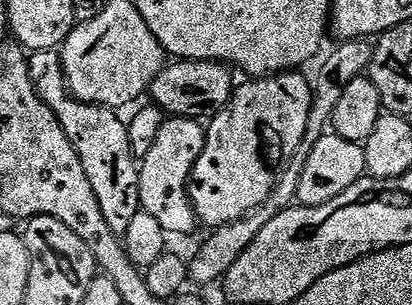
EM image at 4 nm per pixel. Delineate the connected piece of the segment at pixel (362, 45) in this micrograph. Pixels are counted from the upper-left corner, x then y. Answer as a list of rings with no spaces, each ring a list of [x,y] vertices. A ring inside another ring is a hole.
[[[349,39],[338,45],[340,47],[320,65],[319,76],[314,76],[311,116],[299,152],[283,168],[283,176],[277,181],[273,193],[261,206],[245,213],[245,217],[241,217],[237,221],[214,228],[208,234],[211,236],[196,249],[195,256],[190,256],[189,279],[192,284],[206,285],[220,282],[226,276],[228,269],[235,264],[237,257],[241,257],[241,253],[245,253],[245,249],[249,249],[249,245],[253,245],[257,233],[261,233],[261,229],[265,229],[265,225],[269,225],[269,221],[273,221],[273,217],[277,217],[277,213],[281,213],[298,200],[301,171],[305,169],[307,155],[313,149],[313,145],[317,145],[317,141],[321,141],[321,137],[328,130],[331,114],[333,109],[337,109],[337,101],[341,101],[341,93],[345,93],[345,85],[349,85],[349,81],[360,78],[371,65],[373,47],[370,42],[362,39]]]

